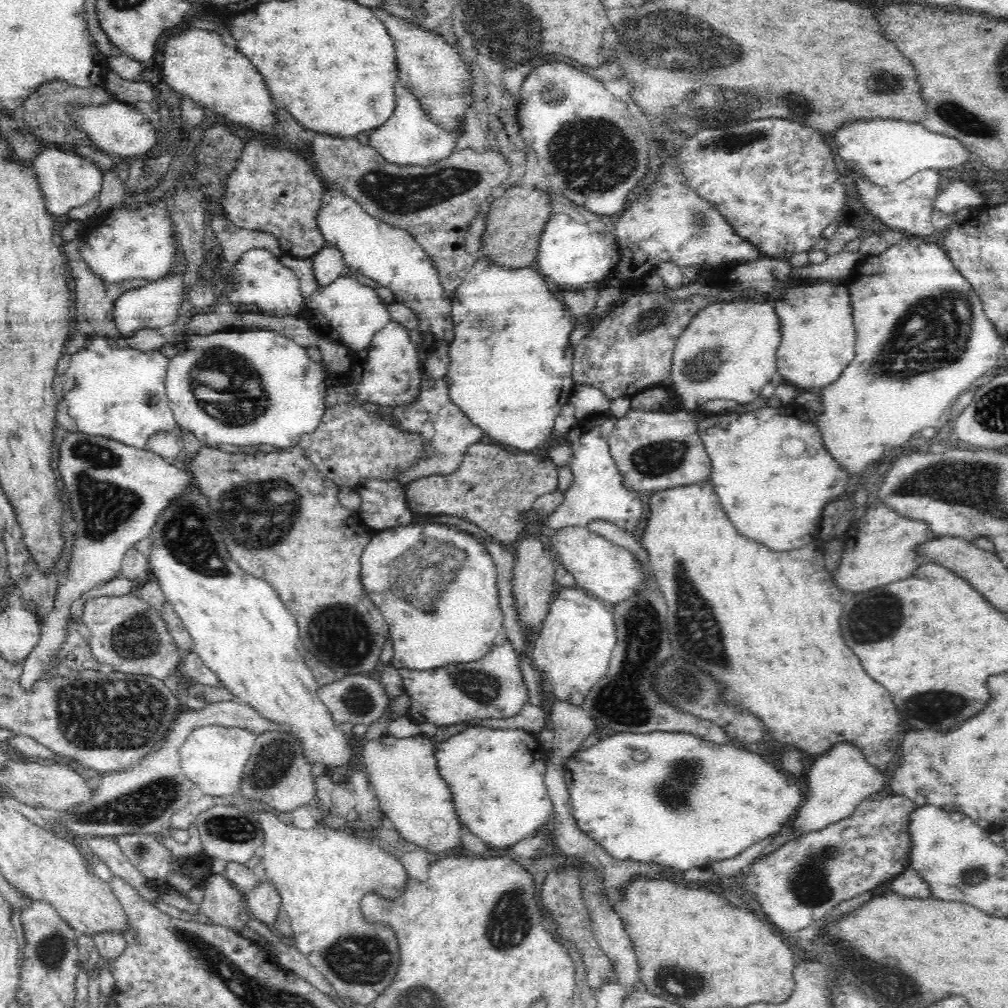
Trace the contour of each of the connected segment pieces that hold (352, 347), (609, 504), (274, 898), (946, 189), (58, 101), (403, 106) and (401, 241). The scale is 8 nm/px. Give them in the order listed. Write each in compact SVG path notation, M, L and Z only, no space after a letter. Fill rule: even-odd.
M346 273L334 284L318 290L305 304L306 310L301 316L307 319L313 332L332 343L348 347L350 352L364 350L372 343L374 336L392 321L388 306L378 296L376 288L366 286L356 276Z
M594 415L586 419L577 420L569 432L564 437L574 449L574 458L571 462L571 471L574 476L574 481L565 493L562 504L557 506L557 509L545 520L545 525L550 528L561 529L567 526L583 526L586 527L593 520L603 520L611 522L626 531L634 531L638 526L640 514L642 514L642 498L643 493L630 491L622 485L622 475L610 454L608 444L608 436L614 430L617 418L610 416Z
M268 878L262 880L262 884L248 892L244 897L248 898L249 911L252 918L264 923L268 928L279 934L275 927L281 908L281 897L278 895L276 888L268 882Z
M948 178L944 187L940 189L933 208L952 216L956 220L957 212L962 209L969 209L971 206L984 205L984 198L980 192L976 192L972 186L964 184L964 182L954 182L950 184L952 178Z
M50 80L41 84L23 103L20 111L22 119L27 122L32 132L46 142L57 142L58 144L82 144L87 143L86 133L82 132L76 123L68 117L66 104L68 102L79 102L86 105L103 105L112 101L109 91L104 86L80 88L68 84L65 80Z
M396 88L396 106L388 120L370 131L367 144L375 148L388 163L396 165L432 166L448 158L456 148L458 133L446 131L429 118L416 97L406 88Z
M330 188L323 196L317 223L327 245L342 251L346 268L354 268L362 275L379 282L394 293L396 301L419 315L419 331L423 342L417 346L419 363L424 376L446 378L449 369L449 348L455 337L451 301L440 285L437 269L428 253L406 230L393 227L370 216L343 190Z

